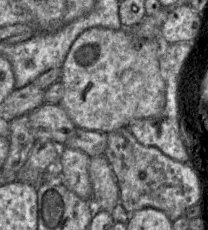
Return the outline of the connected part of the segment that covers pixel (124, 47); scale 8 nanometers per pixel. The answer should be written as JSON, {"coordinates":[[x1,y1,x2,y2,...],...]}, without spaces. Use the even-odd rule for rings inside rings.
{"coordinates":[[92,27,83,31,73,42,66,59,62,65,62,76,60,82,63,85,63,96,59,105,63,107,69,118,73,121,77,128,82,128,89,131,99,131,103,133,110,133,121,127,128,127,128,124,135,119,152,118,159,116,165,107,165,82,160,74,159,69,160,59,160,32,158,39,139,39,135,37,127,28,120,28,118,30]]}

